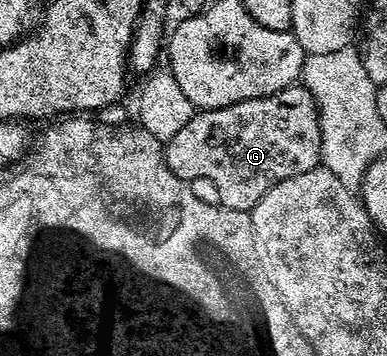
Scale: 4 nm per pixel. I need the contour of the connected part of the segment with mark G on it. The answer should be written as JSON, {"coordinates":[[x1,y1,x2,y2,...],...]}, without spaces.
{"coordinates":[[301,83,289,85,287,89,282,89,279,93,273,93,267,97,257,97,256,99,244,99,240,103,232,103,225,105,219,109,204,109,195,112,194,116,188,119,188,123,184,123,184,127,180,127,180,131,176,131,176,135,172,135,172,139,165,142,164,152,166,162,171,171,176,176,181,177,187,183,195,183,203,177,206,181,214,184,214,189,218,192,217,200,223,205,227,205,230,209,253,210,254,204,261,199,270,188,276,183,280,183,284,179,292,179,292,175,304,175,304,171,312,171,319,168,322,159,322,131,318,122,318,104,314,102,314,96,308,92,306,86]]}

